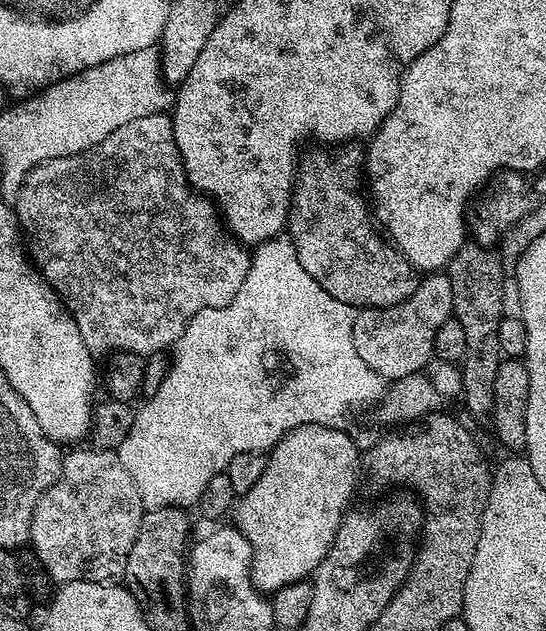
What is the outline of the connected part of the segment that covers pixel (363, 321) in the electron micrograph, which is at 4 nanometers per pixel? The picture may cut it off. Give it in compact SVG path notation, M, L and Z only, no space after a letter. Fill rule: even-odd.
M431 272L420 281L409 300L401 300L401 304L385 308L362 307L353 320L353 344L357 348L357 356L361 356L361 360L365 360L365 364L369 364L380 378L404 378L420 373L423 365L432 361L437 330L452 318L453 284L446 273Z

